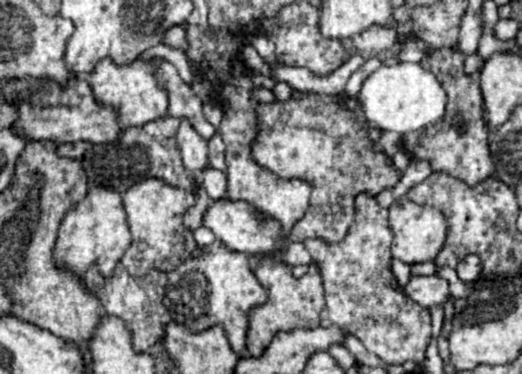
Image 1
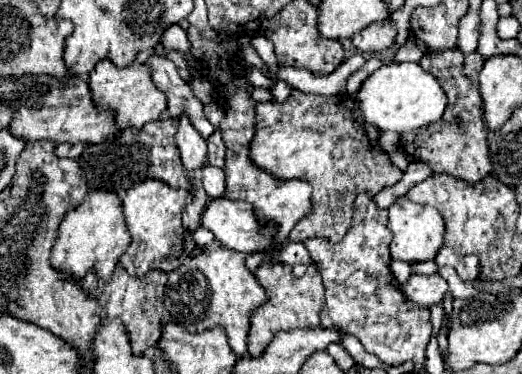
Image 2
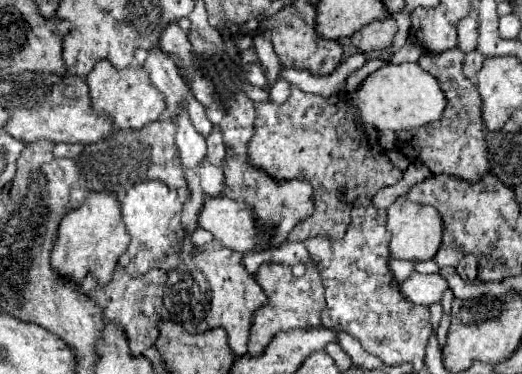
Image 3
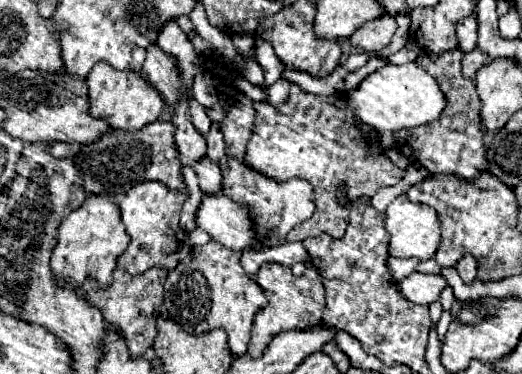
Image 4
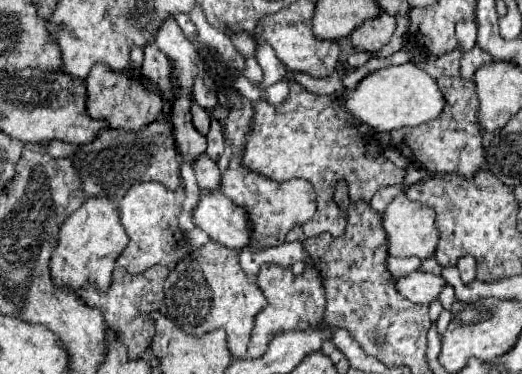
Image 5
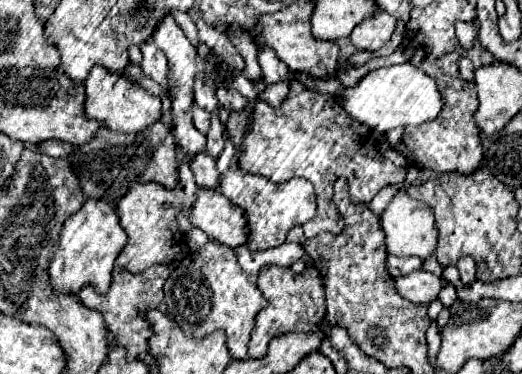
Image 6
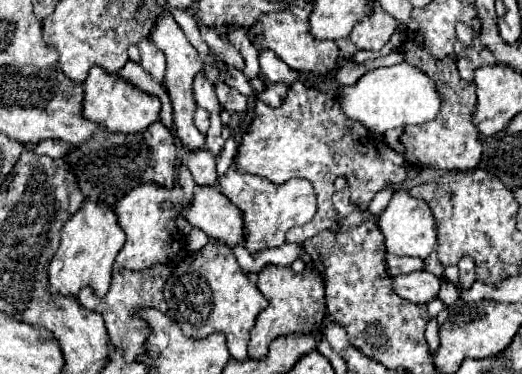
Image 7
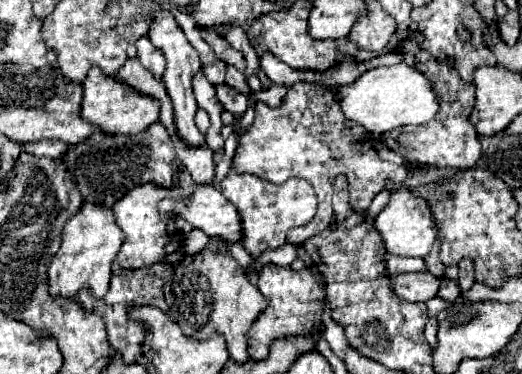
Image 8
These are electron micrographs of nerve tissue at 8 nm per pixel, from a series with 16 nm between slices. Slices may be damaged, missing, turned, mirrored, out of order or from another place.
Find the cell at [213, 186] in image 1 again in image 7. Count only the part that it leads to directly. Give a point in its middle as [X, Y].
[205, 173]

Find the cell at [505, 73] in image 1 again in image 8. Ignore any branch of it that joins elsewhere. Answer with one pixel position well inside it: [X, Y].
[501, 94]

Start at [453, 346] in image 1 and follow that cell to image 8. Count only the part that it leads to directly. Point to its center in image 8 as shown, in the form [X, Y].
[474, 329]

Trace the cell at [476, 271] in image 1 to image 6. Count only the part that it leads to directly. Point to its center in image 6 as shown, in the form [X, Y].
[467, 268]

